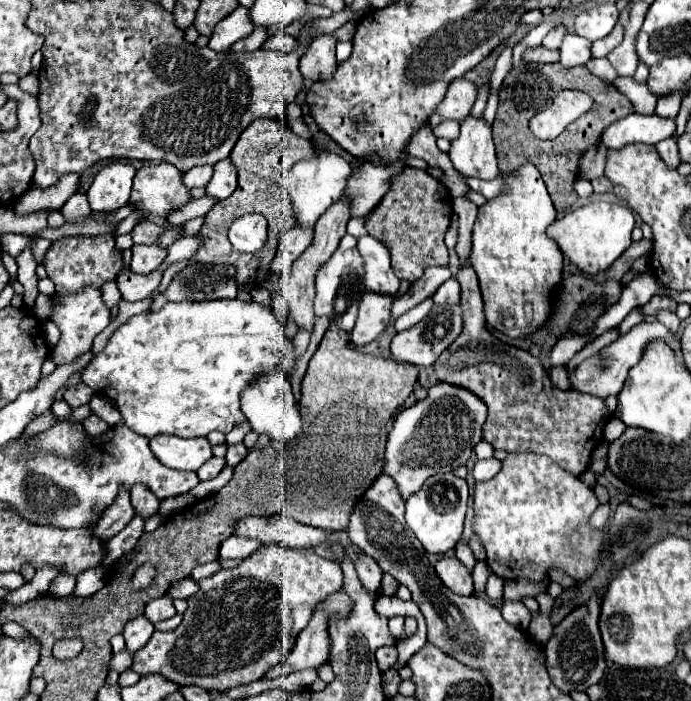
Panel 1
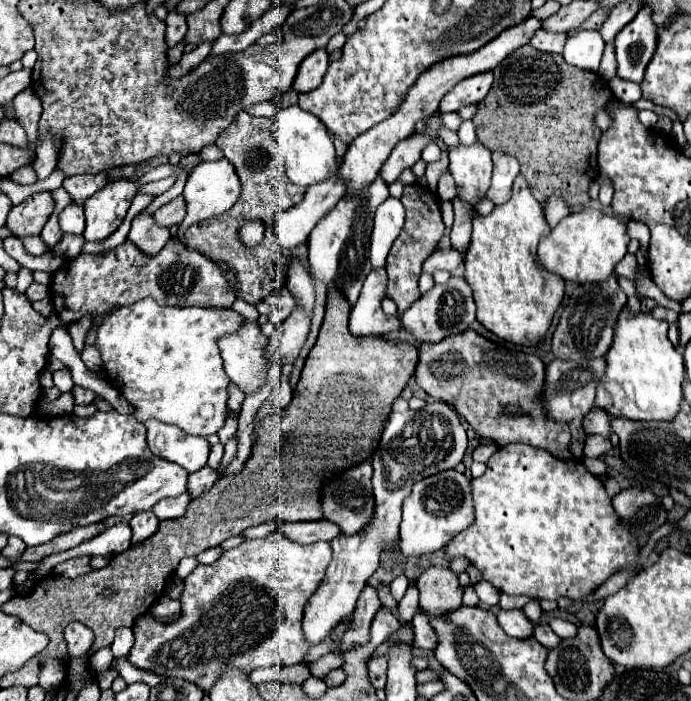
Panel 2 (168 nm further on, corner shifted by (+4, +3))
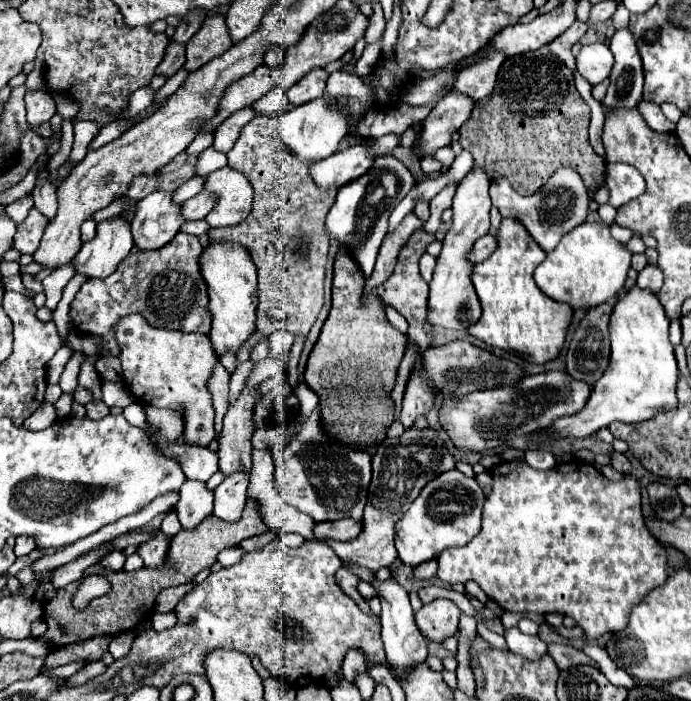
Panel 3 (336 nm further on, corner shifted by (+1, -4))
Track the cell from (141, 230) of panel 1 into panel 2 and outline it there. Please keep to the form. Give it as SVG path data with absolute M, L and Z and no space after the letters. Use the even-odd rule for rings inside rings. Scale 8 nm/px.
M179 196L179 198L171 200L169 204L161 206L161 208L153 214L153 218L155 218L155 222L157 222L159 226L165 226L165 228L171 228L171 226L179 224L179 222L185 218L185 200L183 200L183 196Z

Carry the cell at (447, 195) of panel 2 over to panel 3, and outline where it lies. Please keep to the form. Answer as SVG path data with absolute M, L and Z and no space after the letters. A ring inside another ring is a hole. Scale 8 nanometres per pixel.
M442 147L442 149L438 149L438 151L434 153L434 157L442 163L444 169L448 169L448 167L454 163L454 157L456 157L456 155L454 155L454 151L452 151L450 147Z

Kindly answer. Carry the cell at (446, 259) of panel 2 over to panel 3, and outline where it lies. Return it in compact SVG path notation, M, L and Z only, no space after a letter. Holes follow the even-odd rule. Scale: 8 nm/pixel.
M488 233L488 235L484 235L484 237L480 237L480 239L476 241L470 259L472 259L474 263L482 263L482 261L486 261L486 259L496 251L496 247L498 247L496 235L494 235L494 233Z

